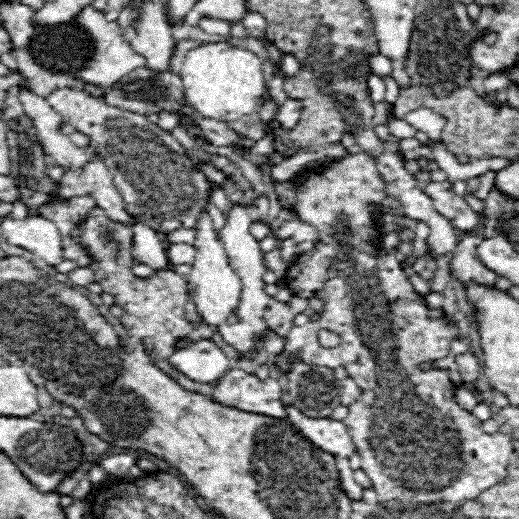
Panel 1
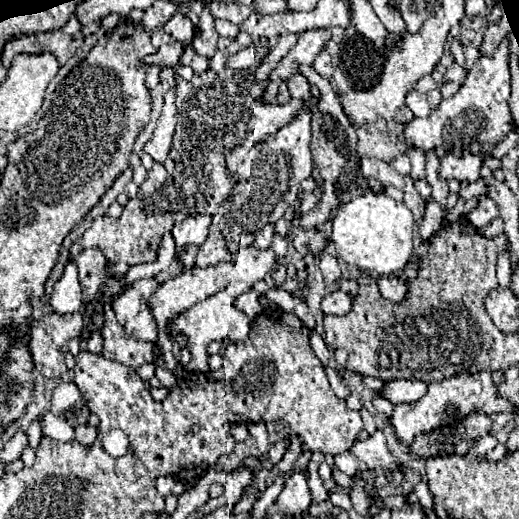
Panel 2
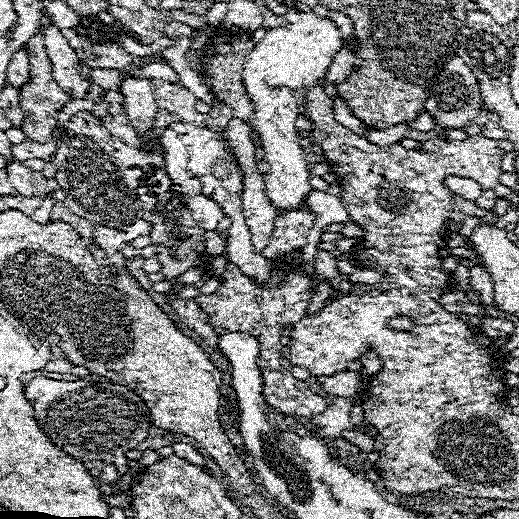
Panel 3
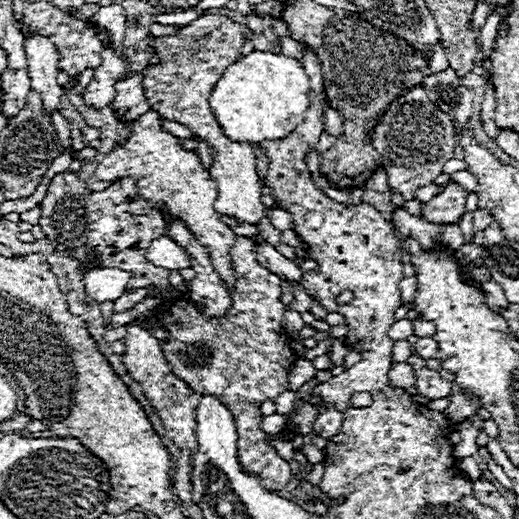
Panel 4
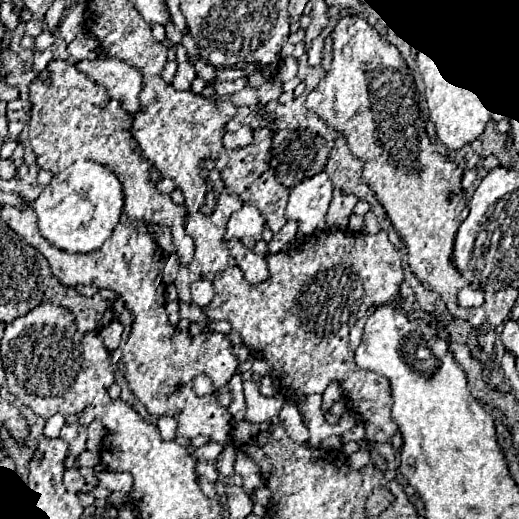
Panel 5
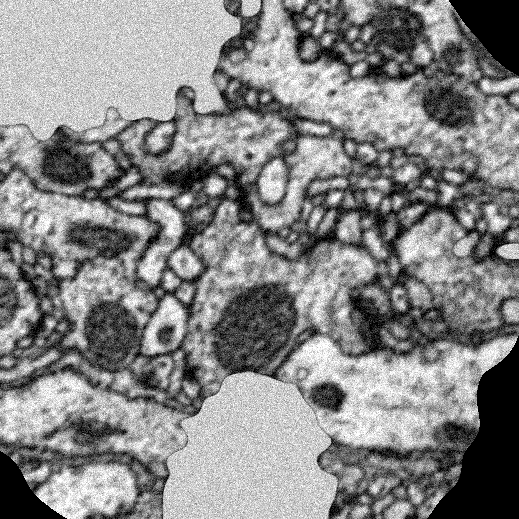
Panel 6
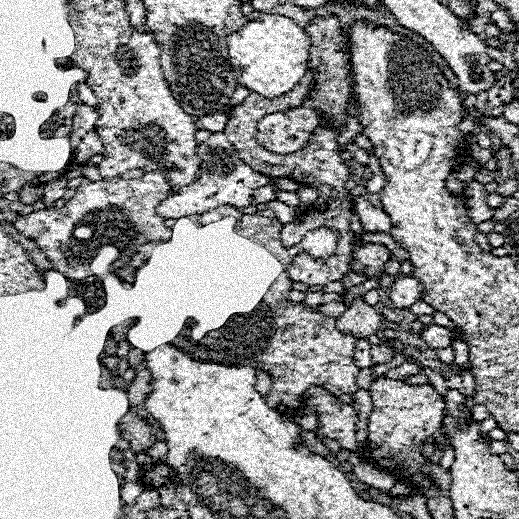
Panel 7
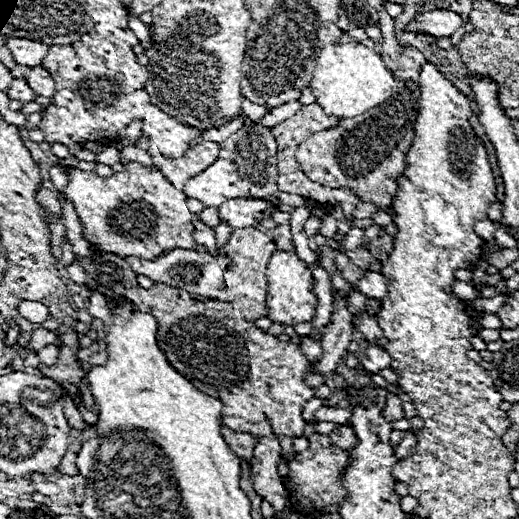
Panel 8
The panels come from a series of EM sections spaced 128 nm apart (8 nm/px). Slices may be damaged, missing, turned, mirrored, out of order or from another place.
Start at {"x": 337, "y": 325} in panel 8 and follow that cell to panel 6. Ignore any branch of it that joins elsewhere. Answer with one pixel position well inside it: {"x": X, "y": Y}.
{"x": 347, "y": 227}

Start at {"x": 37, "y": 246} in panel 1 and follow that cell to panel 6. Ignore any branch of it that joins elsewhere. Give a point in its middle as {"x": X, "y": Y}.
{"x": 167, "y": 328}

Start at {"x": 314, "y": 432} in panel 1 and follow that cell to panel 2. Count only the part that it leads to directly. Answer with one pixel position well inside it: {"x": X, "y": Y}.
{"x": 35, "y": 431}

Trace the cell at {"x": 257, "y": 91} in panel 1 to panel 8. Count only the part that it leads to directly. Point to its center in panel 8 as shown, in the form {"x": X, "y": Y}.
{"x": 349, "y": 79}

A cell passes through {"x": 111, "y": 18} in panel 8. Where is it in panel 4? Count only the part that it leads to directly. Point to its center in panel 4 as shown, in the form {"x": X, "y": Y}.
{"x": 17, "y": 170}

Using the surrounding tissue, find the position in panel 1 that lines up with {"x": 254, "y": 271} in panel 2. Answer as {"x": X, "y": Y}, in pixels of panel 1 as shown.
{"x": 237, "y": 198}

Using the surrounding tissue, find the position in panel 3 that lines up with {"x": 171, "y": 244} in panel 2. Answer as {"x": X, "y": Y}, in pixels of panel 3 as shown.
{"x": 215, "y": 240}

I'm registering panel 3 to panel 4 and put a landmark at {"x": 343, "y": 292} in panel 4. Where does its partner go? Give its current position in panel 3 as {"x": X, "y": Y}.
{"x": 372, "y": 215}

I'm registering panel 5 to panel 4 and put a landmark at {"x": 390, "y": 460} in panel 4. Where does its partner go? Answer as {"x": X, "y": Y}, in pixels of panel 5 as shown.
{"x": 332, "y": 513}

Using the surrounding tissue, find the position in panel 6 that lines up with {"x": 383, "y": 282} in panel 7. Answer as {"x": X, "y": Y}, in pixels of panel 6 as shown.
{"x": 338, "y": 165}

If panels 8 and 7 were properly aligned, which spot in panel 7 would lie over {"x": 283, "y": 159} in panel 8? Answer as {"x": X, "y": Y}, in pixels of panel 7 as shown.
{"x": 250, "y": 148}

